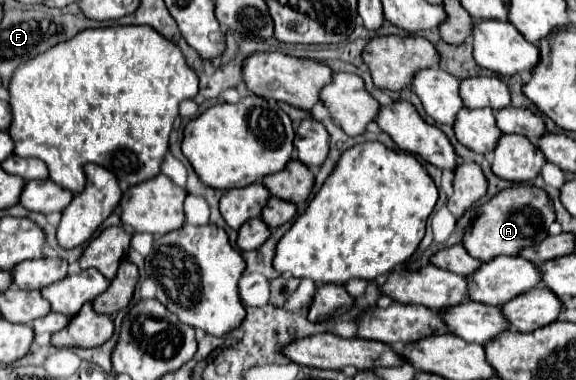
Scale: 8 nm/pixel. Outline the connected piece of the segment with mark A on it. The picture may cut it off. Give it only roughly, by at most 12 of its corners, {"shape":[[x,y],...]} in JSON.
{"shape":[[514,185],[478,209],[466,251],[492,261],[540,245],[548,195]]}

